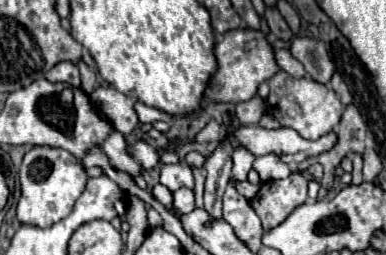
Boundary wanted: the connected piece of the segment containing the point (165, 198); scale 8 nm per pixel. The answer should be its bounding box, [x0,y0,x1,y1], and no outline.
[153,184,173,210]

